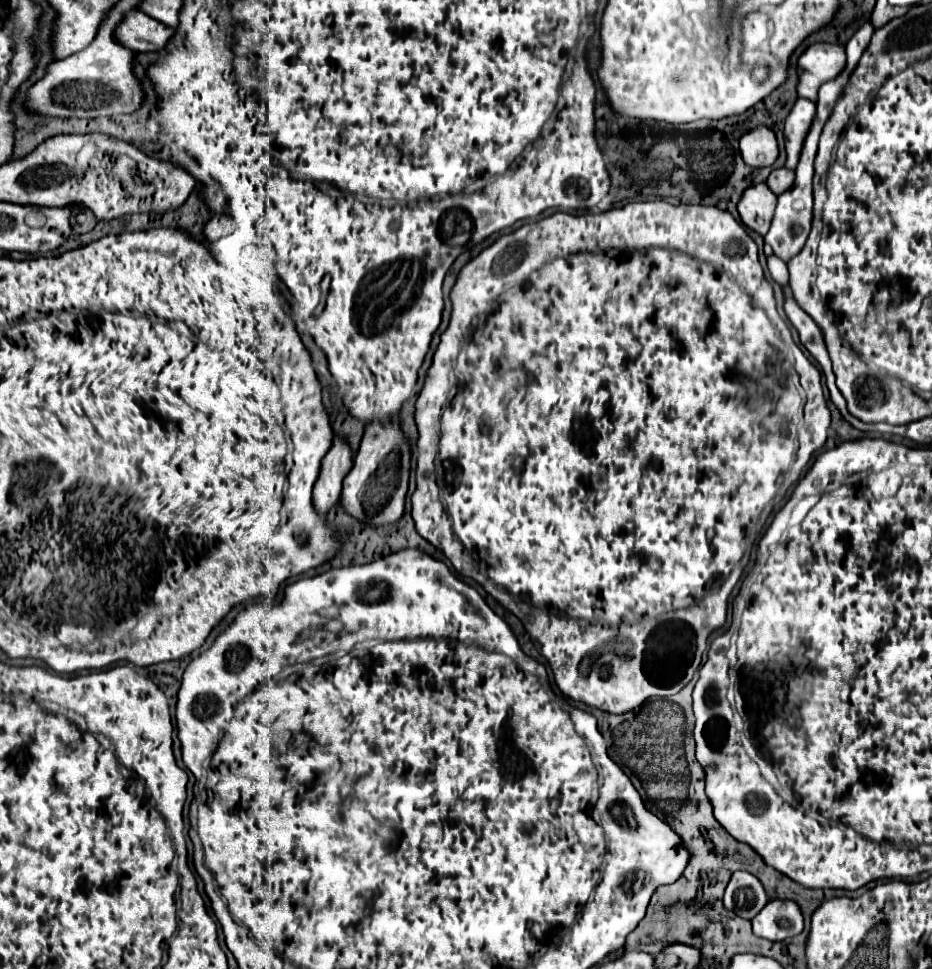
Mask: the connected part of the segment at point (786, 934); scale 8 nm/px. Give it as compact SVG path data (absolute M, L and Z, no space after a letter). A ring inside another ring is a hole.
M770 900L752 920L754 934L766 940L786 940L804 930L804 918L796 902Z

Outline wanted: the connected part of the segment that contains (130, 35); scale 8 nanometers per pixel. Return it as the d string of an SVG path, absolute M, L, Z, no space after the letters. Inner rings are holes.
M132 10L116 28L116 38L120 44L128 46L134 52L158 52L168 44L172 36L174 28L158 24L142 10Z

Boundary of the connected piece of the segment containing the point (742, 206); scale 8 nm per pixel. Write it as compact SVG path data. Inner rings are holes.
M766 182L748 188L738 202L738 212L742 222L760 236L766 236L774 216L776 200L778 196L768 188Z

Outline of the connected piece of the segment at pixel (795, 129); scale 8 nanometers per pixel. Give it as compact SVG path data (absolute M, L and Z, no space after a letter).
M798 98L792 112L786 118L784 124L784 136L786 136L786 152L788 160L786 166L790 170L796 168L798 158L800 158L800 148L804 144L804 136L808 134L808 128L812 126L812 120L816 116L816 104L804 98Z

